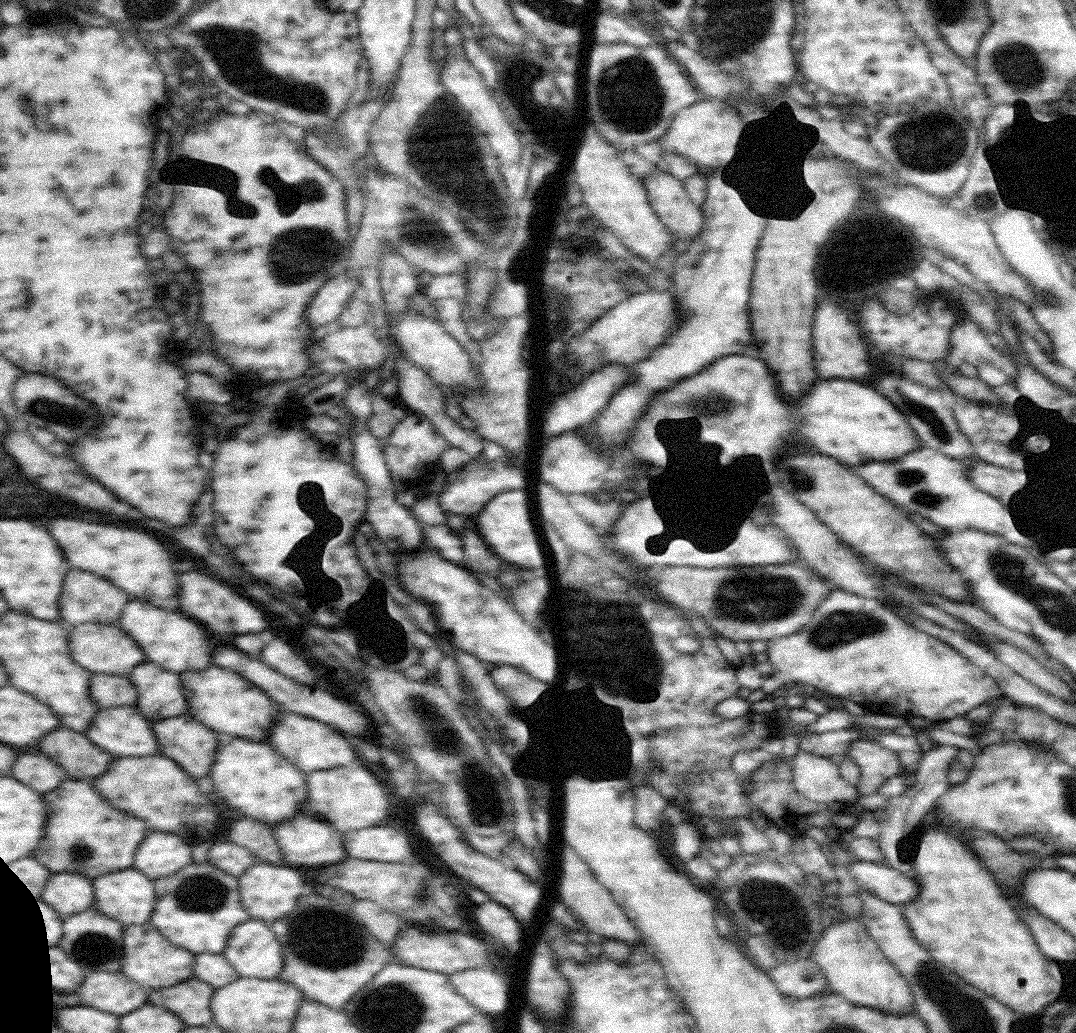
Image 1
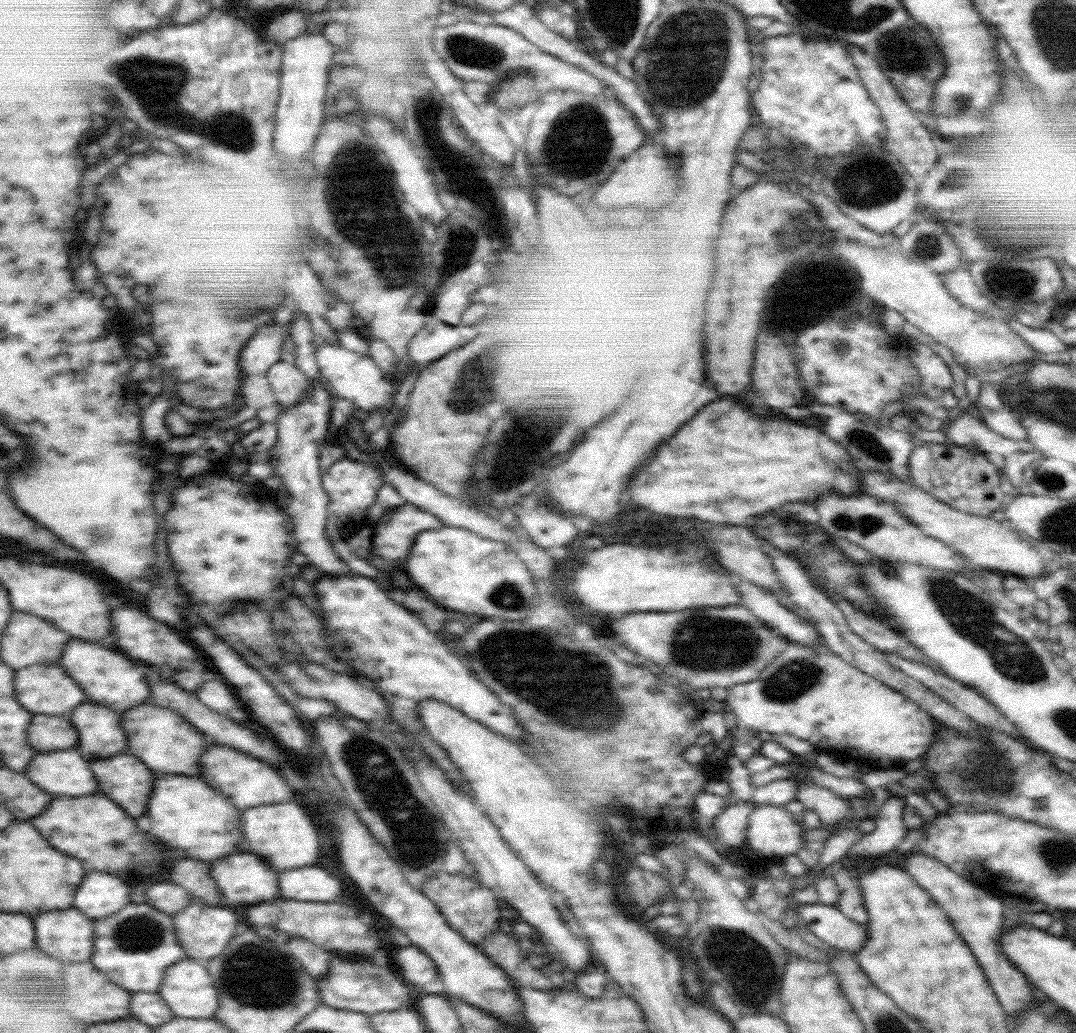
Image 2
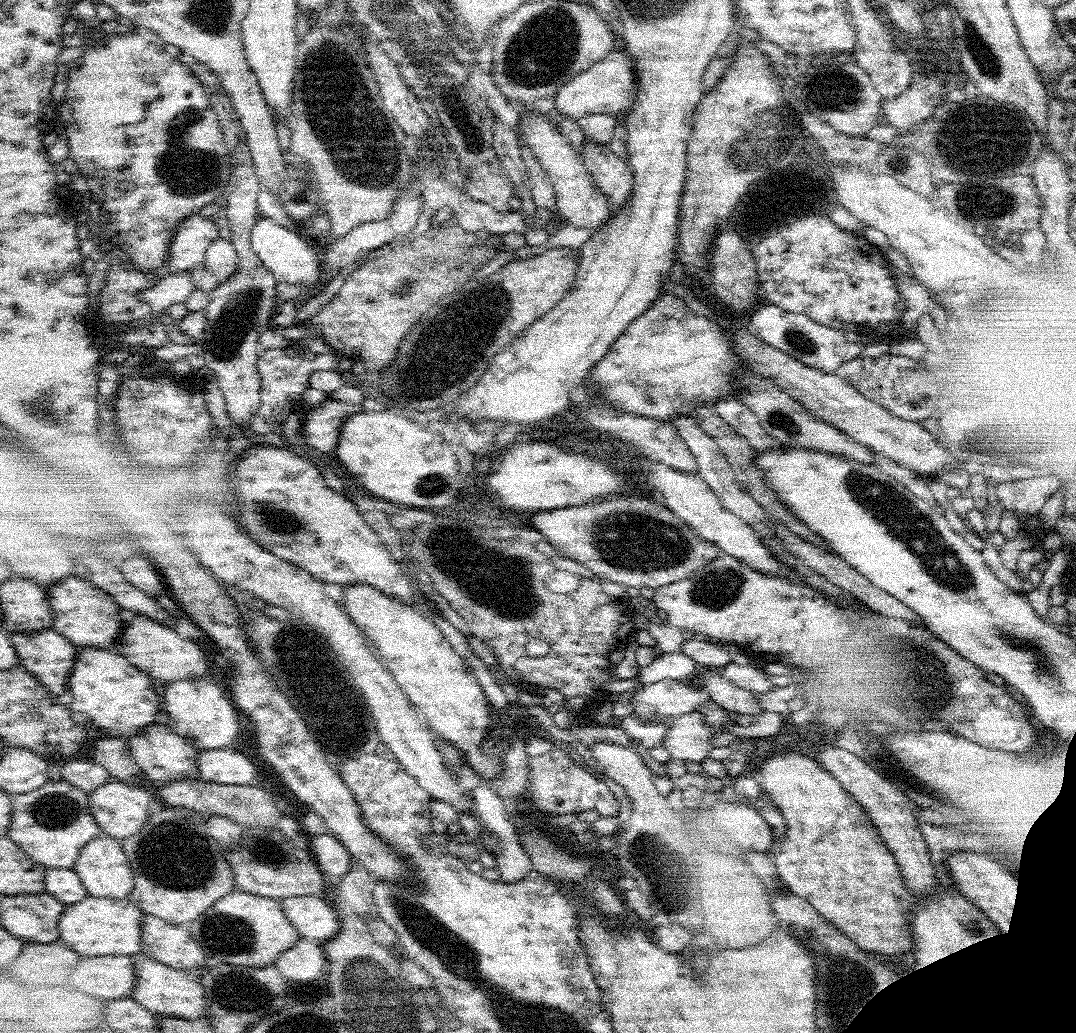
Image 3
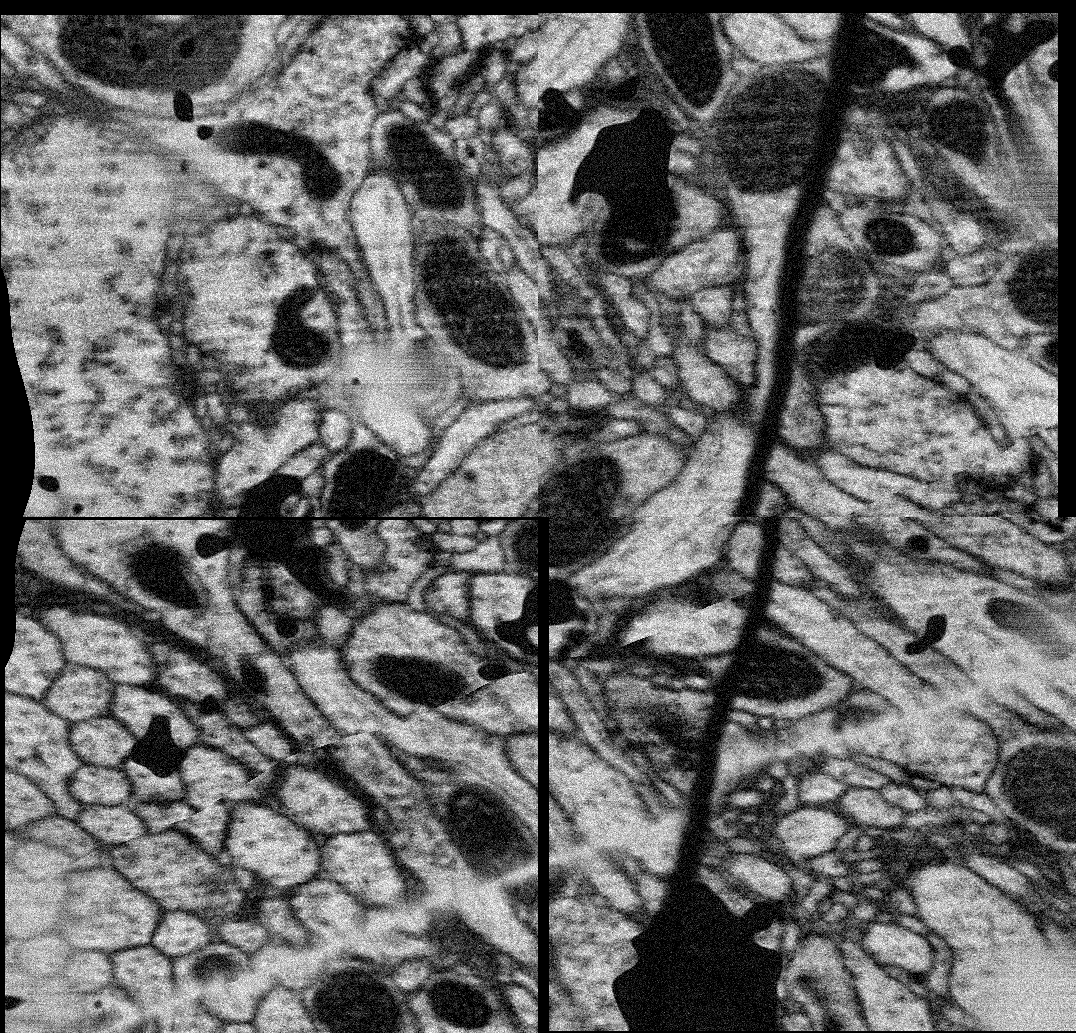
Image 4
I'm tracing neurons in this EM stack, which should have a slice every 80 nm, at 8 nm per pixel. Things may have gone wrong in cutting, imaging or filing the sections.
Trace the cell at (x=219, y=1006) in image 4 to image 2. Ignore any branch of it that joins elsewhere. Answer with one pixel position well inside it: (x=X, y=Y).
(x=135, y=947)

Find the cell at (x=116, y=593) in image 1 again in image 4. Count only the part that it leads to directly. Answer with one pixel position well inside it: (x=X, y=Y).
(x=82, y=692)

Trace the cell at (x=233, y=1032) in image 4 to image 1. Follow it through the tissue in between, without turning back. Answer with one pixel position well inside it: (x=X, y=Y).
(x=216, y=969)

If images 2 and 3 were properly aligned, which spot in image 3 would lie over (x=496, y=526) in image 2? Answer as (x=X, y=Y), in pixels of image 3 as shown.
(x=432, y=416)

